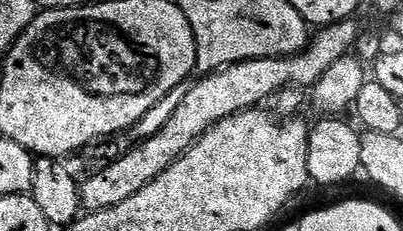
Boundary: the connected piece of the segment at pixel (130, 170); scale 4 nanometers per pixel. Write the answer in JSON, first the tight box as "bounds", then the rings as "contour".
{"bounds":[80,20,362,211],"contour":[[[355,20],[339,21],[333,25],[323,26],[319,30],[320,33],[309,40],[308,46],[304,48],[303,53],[298,53],[290,57],[263,57],[257,61],[240,61],[236,65],[227,65],[225,69],[217,69],[214,73],[203,74],[199,78],[197,85],[194,83],[188,85],[188,94],[186,99],[182,99],[182,103],[178,103],[178,111],[174,111],[174,115],[170,115],[166,127],[162,127],[162,131],[158,131],[158,135],[154,135],[150,139],[133,144],[129,153],[121,155],[117,161],[109,163],[105,169],[97,171],[93,177],[88,177],[82,181],[80,185],[80,203],[85,210],[95,211],[98,209],[109,209],[118,203],[122,203],[122,199],[130,199],[130,195],[138,195],[138,191],[142,191],[142,187],[146,187],[146,183],[150,183],[154,179],[158,179],[158,175],[162,175],[166,171],[166,167],[170,167],[182,156],[184,152],[195,143],[202,134],[210,127],[214,127],[214,123],[218,123],[222,119],[226,119],[230,115],[234,115],[243,109],[255,109],[274,91],[286,89],[289,87],[307,87],[315,86],[316,80],[322,76],[331,65],[338,63],[338,59],[349,56],[355,50],[356,43],[360,39],[362,32],[361,26],[356,26]]]}

